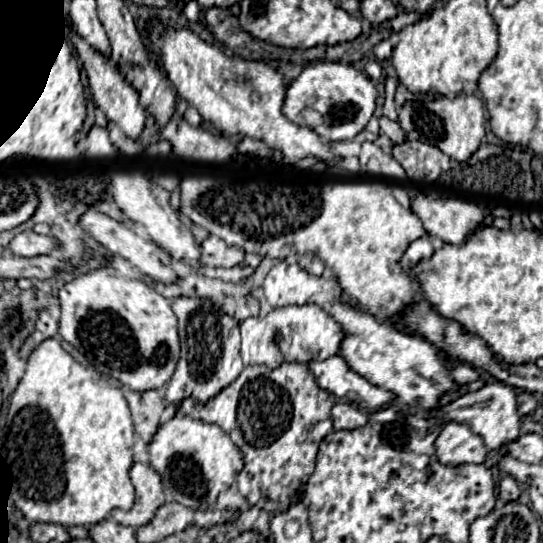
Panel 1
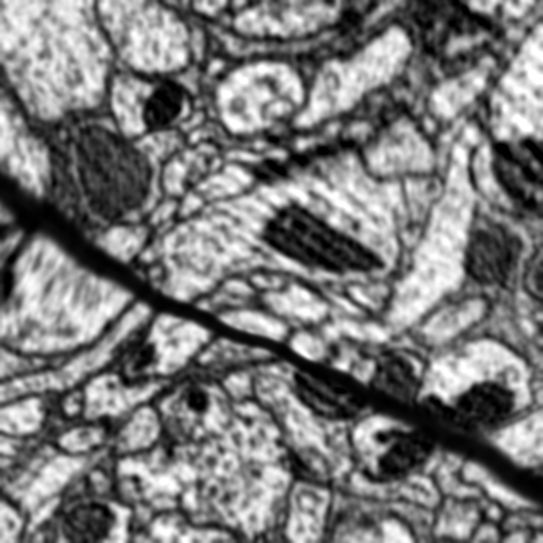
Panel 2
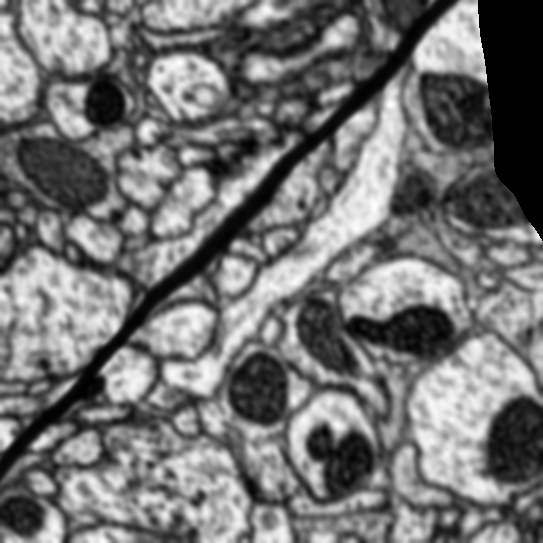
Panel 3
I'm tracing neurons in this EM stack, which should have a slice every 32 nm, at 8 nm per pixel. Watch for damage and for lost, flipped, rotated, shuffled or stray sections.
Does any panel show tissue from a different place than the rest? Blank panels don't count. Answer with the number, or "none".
none

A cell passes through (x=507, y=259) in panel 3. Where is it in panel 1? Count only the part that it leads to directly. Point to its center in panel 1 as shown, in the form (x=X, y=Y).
(x=29, y=244)

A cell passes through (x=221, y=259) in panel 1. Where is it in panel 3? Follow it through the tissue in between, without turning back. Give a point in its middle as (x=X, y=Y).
(x=276, y=242)

